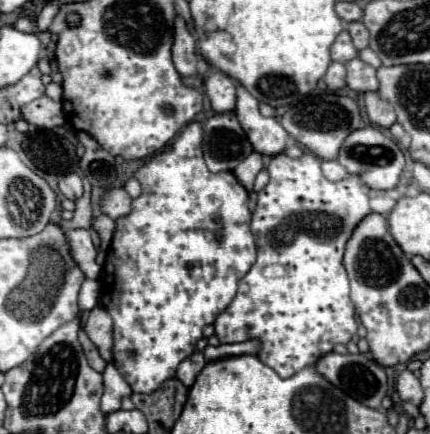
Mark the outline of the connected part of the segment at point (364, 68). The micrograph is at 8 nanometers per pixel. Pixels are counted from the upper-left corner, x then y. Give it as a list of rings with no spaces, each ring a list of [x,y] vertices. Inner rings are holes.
[[[355,57],[345,67],[347,67],[347,87],[349,89],[359,91],[359,93],[377,91],[379,89],[379,81],[377,81],[375,69],[371,65],[363,63],[359,57]]]

